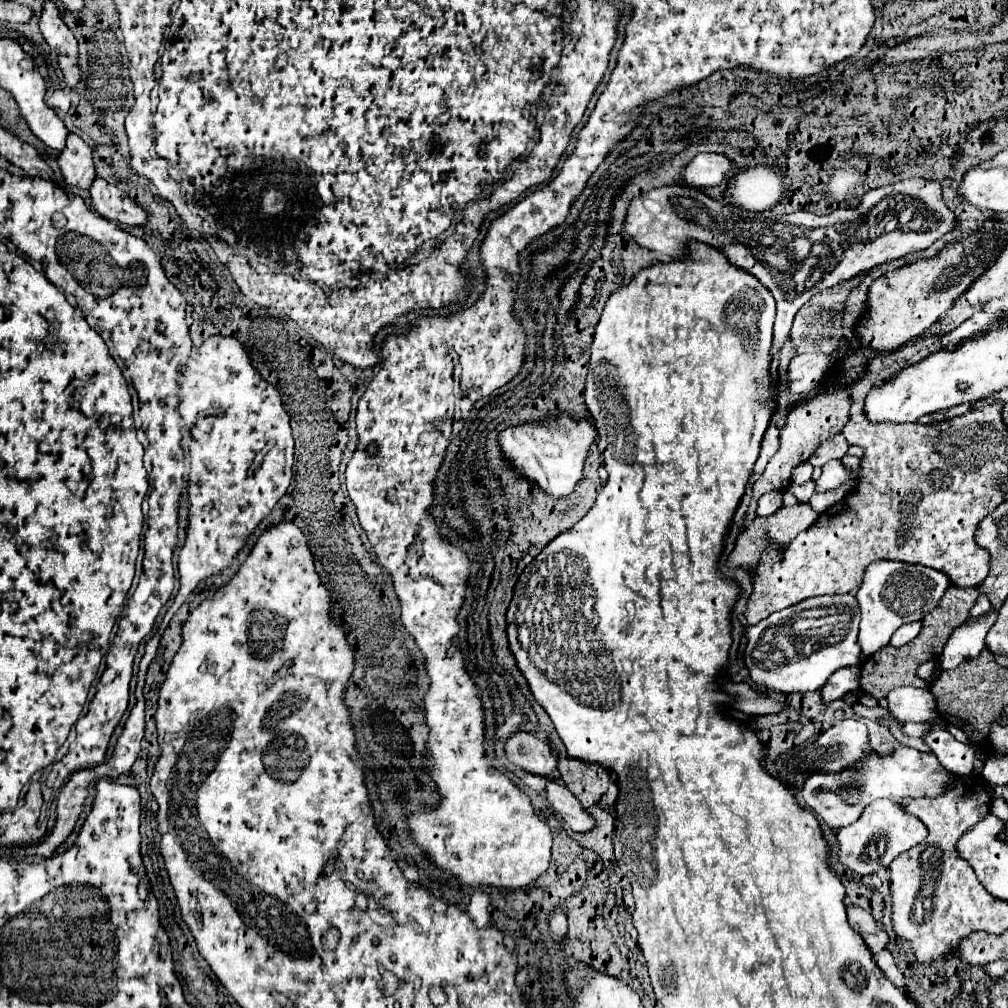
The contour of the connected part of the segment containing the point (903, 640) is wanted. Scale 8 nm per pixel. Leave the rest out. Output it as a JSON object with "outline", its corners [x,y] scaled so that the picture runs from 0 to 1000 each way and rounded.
{"outline":[[[908,617],[908,619],[898,619],[898,621],[894,621],[888,629],[886,629],[886,633],[884,633],[884,639],[886,641],[896,641],[896,639],[900,639],[900,637],[904,637],[912,627],[914,627],[914,617]]]}

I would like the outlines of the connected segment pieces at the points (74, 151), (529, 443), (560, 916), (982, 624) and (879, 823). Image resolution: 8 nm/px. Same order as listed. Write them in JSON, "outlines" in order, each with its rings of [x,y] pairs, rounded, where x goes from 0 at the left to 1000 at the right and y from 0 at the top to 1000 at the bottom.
{"outlines":[[[[68,133],[64,149],[59,153],[59,167],[68,185],[76,185],[88,188],[92,179],[96,177],[90,147],[74,133]]],[[[541,411],[541,419],[519,421],[505,425],[495,431],[499,452],[527,478],[539,484],[543,490],[557,494],[570,486],[570,480],[578,472],[578,460],[584,448],[584,442],[590,438],[592,427],[586,417],[568,417],[564,411]]],[[[549,905],[545,917],[547,917],[547,925],[549,925],[553,931],[559,931],[559,929],[563,927],[563,911],[561,911],[559,905]]],[[[985,605],[979,611],[973,611],[965,619],[955,619],[947,623],[947,627],[941,631],[938,645],[934,649],[934,661],[936,663],[949,663],[955,655],[969,653],[969,649],[977,643],[977,631],[981,623],[987,619],[989,607]]],[[[870,794],[858,802],[856,810],[848,817],[830,823],[830,833],[834,837],[832,851],[836,859],[844,861],[850,867],[868,867],[872,861],[880,861],[888,849],[916,835],[920,827],[922,825],[918,817],[910,810],[900,808],[896,798],[886,794]]]]}

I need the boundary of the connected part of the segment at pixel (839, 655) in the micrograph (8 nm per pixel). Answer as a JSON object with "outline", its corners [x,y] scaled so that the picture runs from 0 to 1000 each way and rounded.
{"outline":[[[828,589],[828,591],[811,591],[777,603],[763,613],[755,615],[749,621],[741,621],[741,643],[739,659],[745,665],[745,675],[757,685],[771,687],[803,687],[813,685],[826,665],[852,659],[854,643],[850,639],[850,621],[852,621],[852,599],[848,589]]]}

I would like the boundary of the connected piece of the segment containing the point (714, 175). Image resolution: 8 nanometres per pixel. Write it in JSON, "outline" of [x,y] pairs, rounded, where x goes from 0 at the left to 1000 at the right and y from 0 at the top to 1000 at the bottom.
{"outline":[[[691,153],[688,161],[680,167],[680,181],[686,185],[709,185],[713,183],[721,171],[729,169],[729,165],[713,153]]]}

